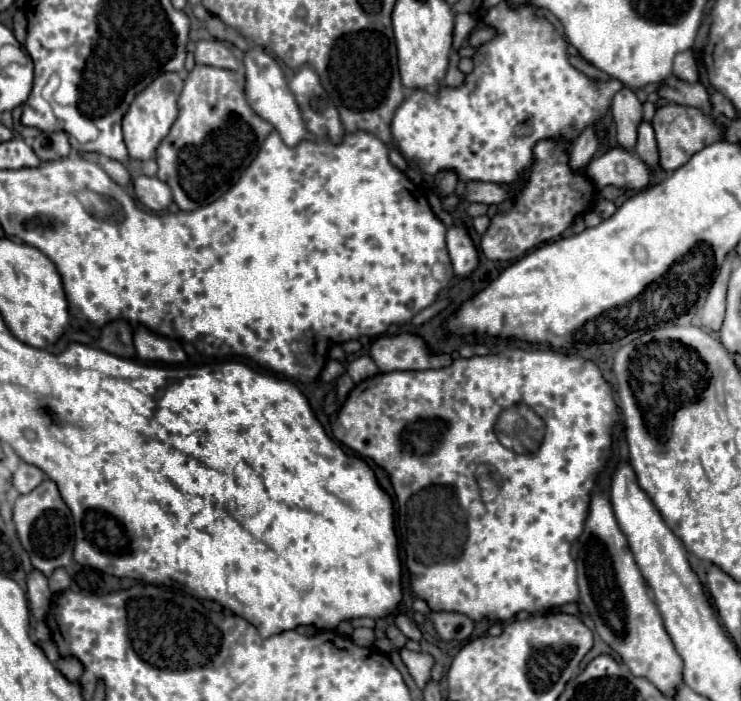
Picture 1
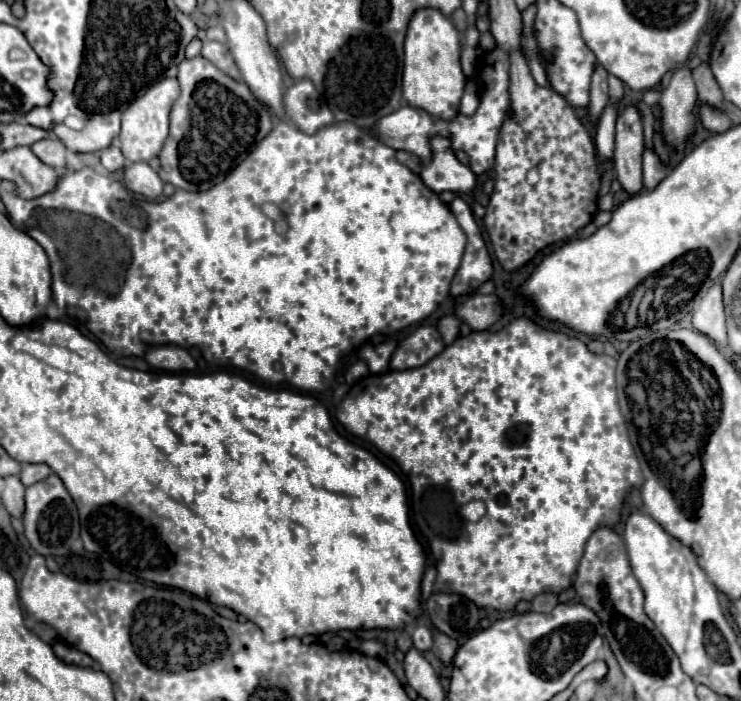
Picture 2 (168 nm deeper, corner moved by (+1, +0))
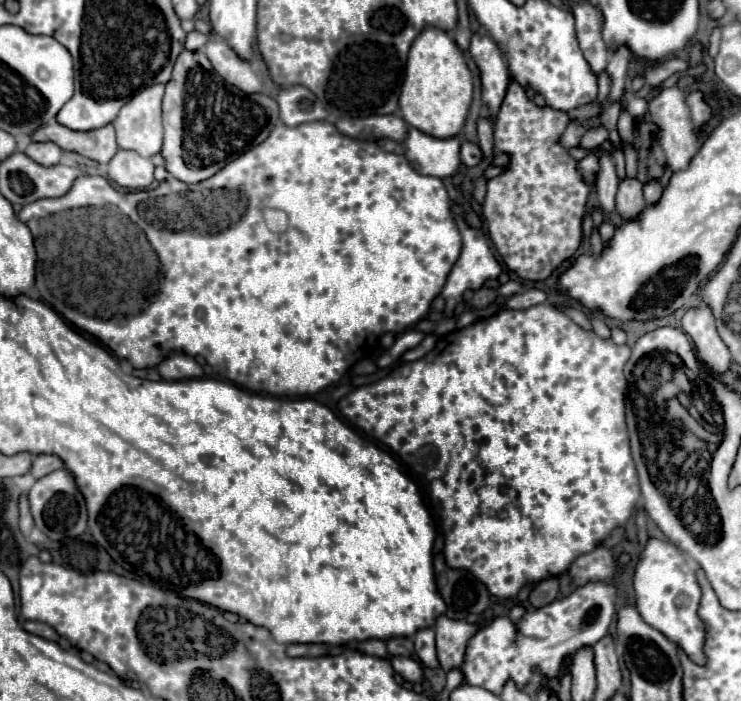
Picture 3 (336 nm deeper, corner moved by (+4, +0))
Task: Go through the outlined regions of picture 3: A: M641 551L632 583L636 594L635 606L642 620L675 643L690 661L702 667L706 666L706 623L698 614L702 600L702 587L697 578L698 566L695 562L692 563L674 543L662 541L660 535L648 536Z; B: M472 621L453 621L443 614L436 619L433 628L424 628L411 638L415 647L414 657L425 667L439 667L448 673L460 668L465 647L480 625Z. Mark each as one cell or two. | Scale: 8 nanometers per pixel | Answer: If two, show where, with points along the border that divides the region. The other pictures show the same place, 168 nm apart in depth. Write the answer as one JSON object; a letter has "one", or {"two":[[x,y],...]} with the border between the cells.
{"A":"one","B":{"two":[[433,628],[435,654],[439,666]]}}

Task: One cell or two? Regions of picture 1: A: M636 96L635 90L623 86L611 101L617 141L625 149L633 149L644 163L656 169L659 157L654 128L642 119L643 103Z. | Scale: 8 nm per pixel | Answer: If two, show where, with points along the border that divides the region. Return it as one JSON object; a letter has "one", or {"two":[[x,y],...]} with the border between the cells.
{"A":{"two":[[643,120],[636,127],[633,149]]}}

